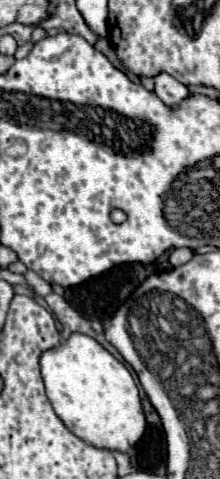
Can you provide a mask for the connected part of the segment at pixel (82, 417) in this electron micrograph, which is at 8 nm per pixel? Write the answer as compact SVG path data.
M73 332L59 346L45 350L39 358L39 366L55 414L75 436L97 448L121 452L129 452L141 440L145 414L135 380L95 338Z

